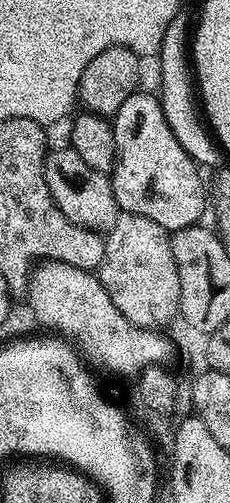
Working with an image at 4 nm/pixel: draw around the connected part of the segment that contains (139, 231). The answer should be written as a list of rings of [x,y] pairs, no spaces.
[[[121,213],[104,238],[104,259],[98,271],[114,308],[136,326],[164,328],[180,312],[180,287],[174,284],[175,254],[169,231],[146,216]]]

